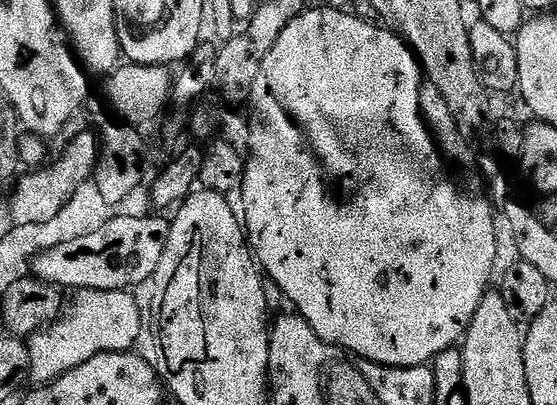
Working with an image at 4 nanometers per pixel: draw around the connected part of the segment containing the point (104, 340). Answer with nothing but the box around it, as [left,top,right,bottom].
[27,289,142,386]

